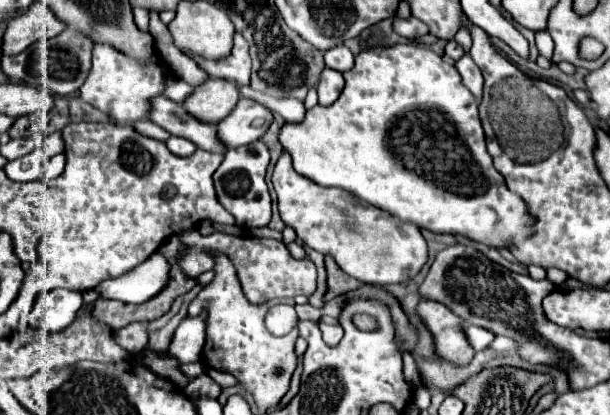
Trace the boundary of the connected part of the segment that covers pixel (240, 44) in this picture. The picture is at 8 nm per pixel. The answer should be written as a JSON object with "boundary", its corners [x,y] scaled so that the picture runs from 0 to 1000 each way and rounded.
{"boundary":[[[387,80],[384,84],[384,118],[370,142],[361,147],[334,147],[318,137],[315,128],[302,123],[305,133],[311,133],[331,166],[338,166],[338,176],[344,186],[364,186],[364,190],[377,190],[390,205],[407,205],[410,200],[410,166],[413,166],[413,147],[407,133],[407,104],[403,94]]]}

